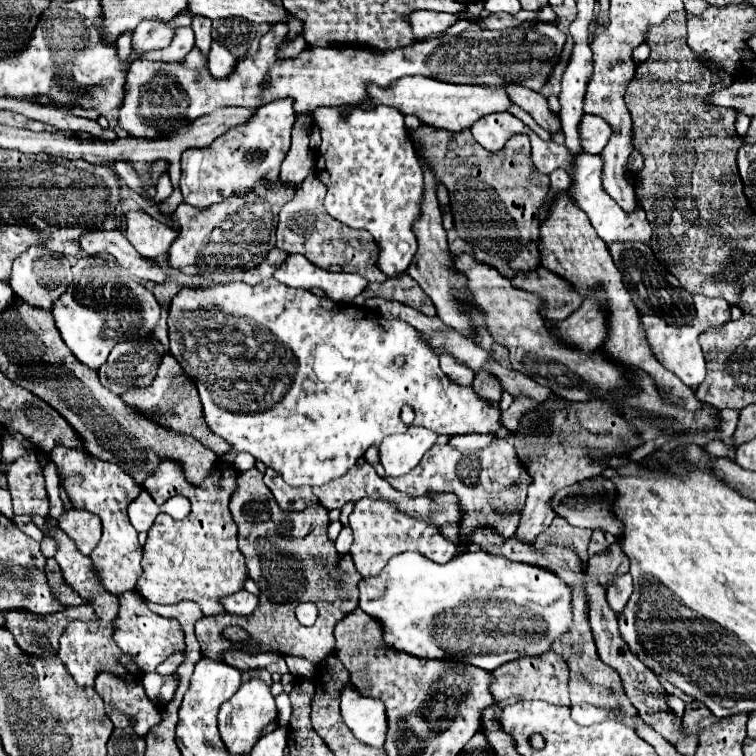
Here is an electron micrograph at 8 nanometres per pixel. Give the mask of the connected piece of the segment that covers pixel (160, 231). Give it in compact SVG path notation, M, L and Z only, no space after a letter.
M133 210L125 214L125 238L133 244L133 248L143 258L159 258L165 256L169 246L173 244L177 230L167 224L157 222L143 210Z

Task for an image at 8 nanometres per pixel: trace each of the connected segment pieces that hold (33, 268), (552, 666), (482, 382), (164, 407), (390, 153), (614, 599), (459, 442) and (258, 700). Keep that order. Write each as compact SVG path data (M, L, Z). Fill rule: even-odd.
M33 246L13 262L11 270L13 292L27 304L33 304L35 308L45 308L47 312L51 310L53 300L57 300L61 292L65 292L65 284L51 286L47 282L49 258L53 258L53 254Z
M553 650L541 654L541 656L523 656L519 660L507 662L491 672L493 682L489 686L489 692L493 700L503 706L511 696L517 696L519 700L545 700L557 706L569 706L569 666L565 658L555 654Z
M485 370L475 374L475 380L473 380L471 388L475 390L475 394L479 398L487 400L489 404L497 404L499 398L501 398L501 384L491 374L487 374Z
M165 354L163 362L159 366L159 374L157 374L157 378L153 380L151 386L135 388L135 390L123 394L123 398L129 404L141 408L141 412L145 412L145 416L157 420L157 424L161 424L165 428L179 430L179 432L189 432L191 436L201 440L201 444L205 444L209 450L213 450L217 456L223 456L223 454L227 454L231 450L227 440L221 440L221 436L213 434L207 428L207 424L203 420L203 406L201 406L195 382L193 382L193 378L187 376L187 372L179 366L179 362L171 354Z
M317 108L313 112L323 138L317 154L317 176L329 188L325 208L342 224L368 230L379 246L375 266L383 274L395 276L405 272L417 250L411 224L419 212L423 176L415 146L403 118L393 108L353 108L345 120L337 116L339 110ZM361 154L365 154L365 160Z
M623 574L615 580L615 584L609 584L607 588L607 602L609 602L609 608L619 616L623 610L625 610L625 604L629 600L633 592L633 582L631 582L631 576L629 574Z
M467 434L467 436L453 436L451 444L457 448L485 448L495 436L493 434Z
M251 678L251 680L245 680L239 686L239 690L227 702L221 704L219 732L231 754L249 754L255 742L259 740L263 728L275 718L277 718L277 708L275 708L275 698L269 692L269 686L259 678Z

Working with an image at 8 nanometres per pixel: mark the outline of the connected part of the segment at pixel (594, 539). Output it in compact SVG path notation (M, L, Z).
M595 530L595 532L591 534L591 542L589 542L589 556L607 552L609 546L611 546L611 540L609 540L601 530Z

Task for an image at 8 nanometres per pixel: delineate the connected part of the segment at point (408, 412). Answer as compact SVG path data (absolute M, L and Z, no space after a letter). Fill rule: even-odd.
M404 406L401 419L407 423L409 430L403 434L393 434L381 440L377 446L379 462L385 468L387 476L403 476L413 470L419 460L431 450L433 444L421 444L421 428L413 425L415 414L410 406Z

